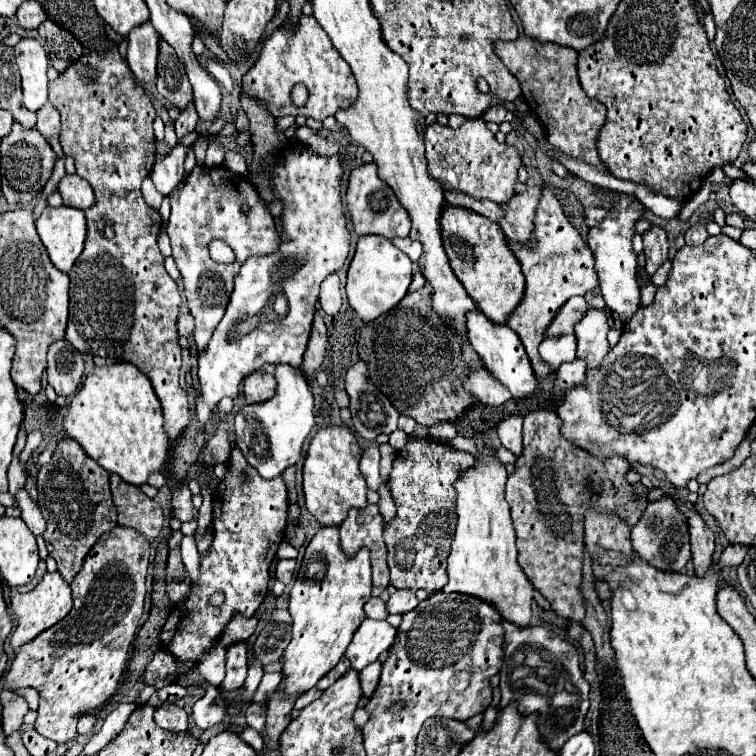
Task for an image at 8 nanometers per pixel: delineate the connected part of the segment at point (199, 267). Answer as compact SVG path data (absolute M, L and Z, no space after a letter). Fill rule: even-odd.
M196 165L192 173L176 185L168 195L172 213L166 233L172 243L172 257L184 281L188 309L196 319L194 339L198 355L202 355L212 339L218 321L224 317L230 293L234 291L234 279L242 263L256 255L270 255L280 247L280 235L274 225L274 217L268 211L258 189L240 189L244 177L232 173L228 167ZM212 239L222 239L236 255L234 263L216 263L210 259L208 245Z

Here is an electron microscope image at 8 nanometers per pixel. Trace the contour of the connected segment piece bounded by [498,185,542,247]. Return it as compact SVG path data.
M532 185L526 189L526 193L518 193L518 197L510 201L510 205L504 205L506 215L502 221L498 221L506 237L522 243L524 247L526 243L530 243L530 239L534 239L530 235L534 235L534 217L540 201L538 193L542 193L540 189L540 185Z

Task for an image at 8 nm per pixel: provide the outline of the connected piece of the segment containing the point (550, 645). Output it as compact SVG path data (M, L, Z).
M504 619L502 627L506 631L506 655L500 669L500 709L516 699L520 701L522 713L538 711L538 727L542 737L550 749L560 751L568 737L584 729L584 717L590 707L590 685L580 669L578 651L574 645L566 643L556 633L540 625L518 627Z

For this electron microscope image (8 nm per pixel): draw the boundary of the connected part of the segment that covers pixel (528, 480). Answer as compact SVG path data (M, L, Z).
M532 411L524 417L524 451L516 461L514 475L508 477L506 483L506 501L512 509L512 521L516 529L516 547L518 547L518 563L524 573L530 577L534 589L538 589L552 605L552 609L568 619L580 621L584 617L584 605L580 597L580 579L582 579L582 523L586 507L608 509L624 517L630 525L638 521L642 511L646 509L648 499L638 499L632 495L630 483L624 479L628 473L628 463L622 457L596 459L590 457L584 449L574 447L560 433L560 421L554 411Z

